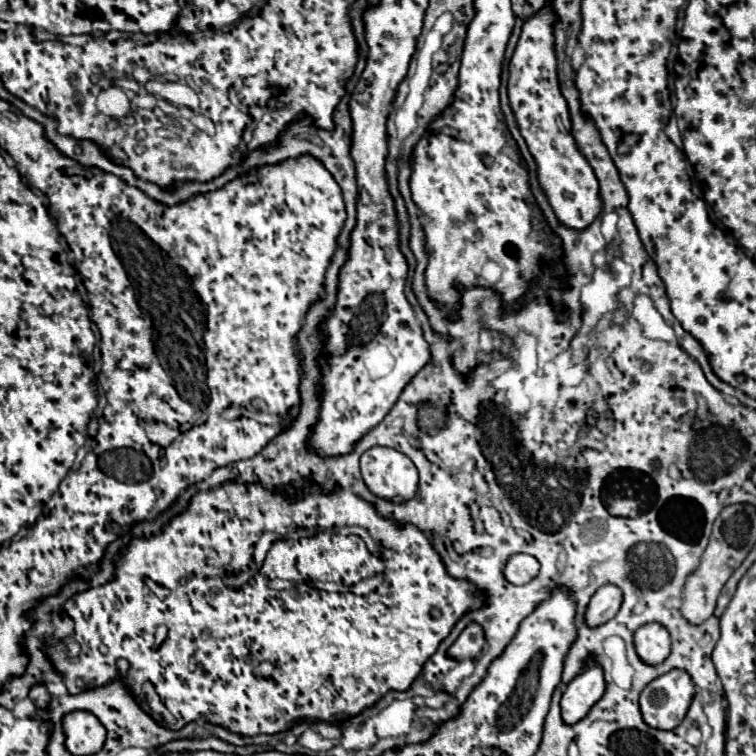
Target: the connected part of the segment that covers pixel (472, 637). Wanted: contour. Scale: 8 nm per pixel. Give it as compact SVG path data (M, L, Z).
M479 624L467 626L461 636L455 640L455 644L449 648L449 656L455 660L473 660L485 644L485 636Z

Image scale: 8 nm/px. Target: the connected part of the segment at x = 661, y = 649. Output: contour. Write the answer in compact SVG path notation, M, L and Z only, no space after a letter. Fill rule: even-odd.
M649 622L635 632L635 650L647 664L659 664L669 656L671 636L663 624Z

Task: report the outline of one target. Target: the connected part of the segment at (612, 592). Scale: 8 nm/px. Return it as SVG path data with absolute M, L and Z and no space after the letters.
M615 584L601 586L593 594L593 598L587 606L587 614L585 614L587 624L589 626L599 626L599 624L605 624L607 620L611 620L619 612L621 600L623 600L621 590Z

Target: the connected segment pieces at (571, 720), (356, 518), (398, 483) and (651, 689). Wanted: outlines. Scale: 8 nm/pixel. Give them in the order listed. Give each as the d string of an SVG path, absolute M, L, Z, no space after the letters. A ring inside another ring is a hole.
M591 654L585 660L583 672L575 676L561 698L561 716L567 724L575 724L587 716L591 706L605 694L605 678L603 668L597 658Z
M227 480L217 488L199 490L189 500L189 506L181 514L173 516L173 520L167 526L163 526L161 532L151 534L147 538L131 538L131 542L115 558L115 576L113 576L113 580L105 582L103 586L77 592L61 608L53 610L53 616L57 620L63 618L61 614L67 614L75 622L73 640L79 644L81 652L79 652L77 662L71 662L69 652L67 652L67 638L63 638L63 640L49 640L49 644L51 644L49 646L49 656L53 660L53 670L61 674L70 695L79 694L78 679L97 680L99 686L111 684L113 680L123 680L129 690L135 684L139 688L143 686L142 696L144 697L144 703L147 705L145 706L148 709L147 711L161 717L160 720L165 726L173 725L173 730L181 730L189 722L209 722L209 724L223 726L229 732L235 732L235 734L241 734L241 736L279 734L279 732L291 730L297 720L331 722L333 714L339 714L339 712L343 712L343 714L361 714L365 708L371 708L373 704L377 704L389 690L399 690L399 692L409 690L411 684L421 676L425 662L435 654L439 644L449 636L449 632L453 630L453 624L457 624L457 620L461 620L461 616L465 616L465 612L469 612L469 608L481 608L481 604L485 604L485 592L477 592L477 588L473 588L473 584L469 584L469 580L459 580L459 578L449 576L445 572L445 564L441 564L441 556L437 556L437 550L433 548L433 544L431 544L431 540L425 532L421 532L413 524L403 524L401 526L401 524L381 516L371 502L361 500L361 496L357 496L357 494L345 492L341 486L333 486L331 492L323 492L323 488L319 484L311 484L311 480L299 480L299 482L293 482L291 486L281 490L281 488L267 488L267 486L257 484L257 482L241 484L237 480ZM353 526L363 526L363 528L369 530L369 534L381 544L383 558L377 558L367 550L363 540L351 532ZM263 532L275 532L283 538L279 538L271 544L263 566L255 572L253 580L245 588L235 588L235 590L227 588L219 580L219 572L247 570L253 562L253 546L255 546L255 542L259 540L259 536ZM379 572L385 572L385 582L375 592L371 592L367 596L359 596L359 594L351 592L351 586L355 586L361 580L371 578ZM275 578L285 580L289 584L285 584L283 590L273 590L267 584L269 584L269 580L275 580ZM168 590L169 596L165 600L157 598L159 591L161 594L167 595ZM167 628L169 628L169 636L167 636ZM119 658L125 658L129 662L129 668L127 668L125 674L117 668Z
M369 448L361 456L361 472L369 474L369 490L375 496L403 502L417 494L417 468L393 448Z
M669 670L655 678L639 698L643 720L661 730L673 730L679 726L695 696L695 684L685 670Z

